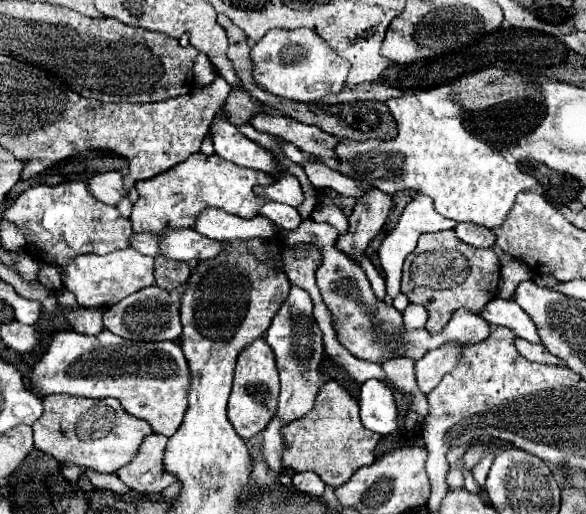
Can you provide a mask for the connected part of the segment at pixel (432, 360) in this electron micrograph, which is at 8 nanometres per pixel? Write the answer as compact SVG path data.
M444 344L436 350L426 352L416 362L416 380L420 382L422 392L430 392L434 386L438 386L444 374L454 370L454 366L460 362L460 352L460 344Z

